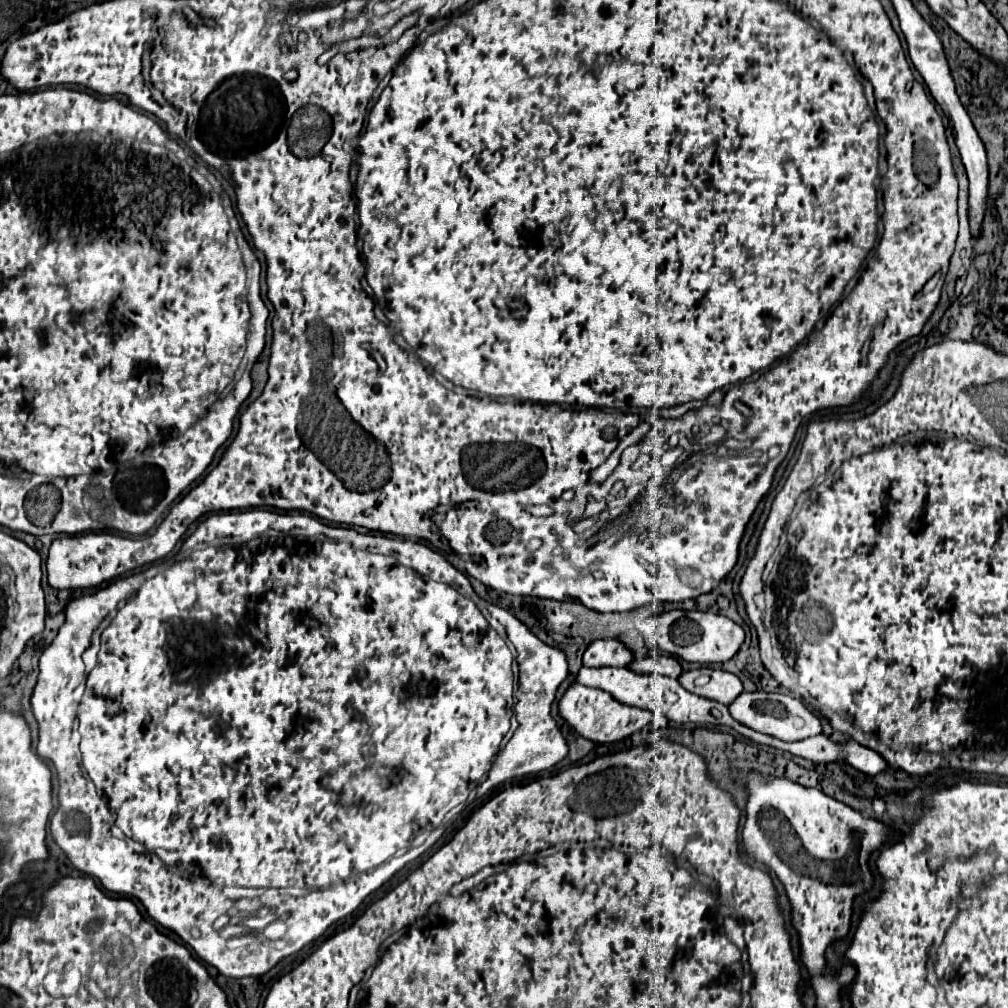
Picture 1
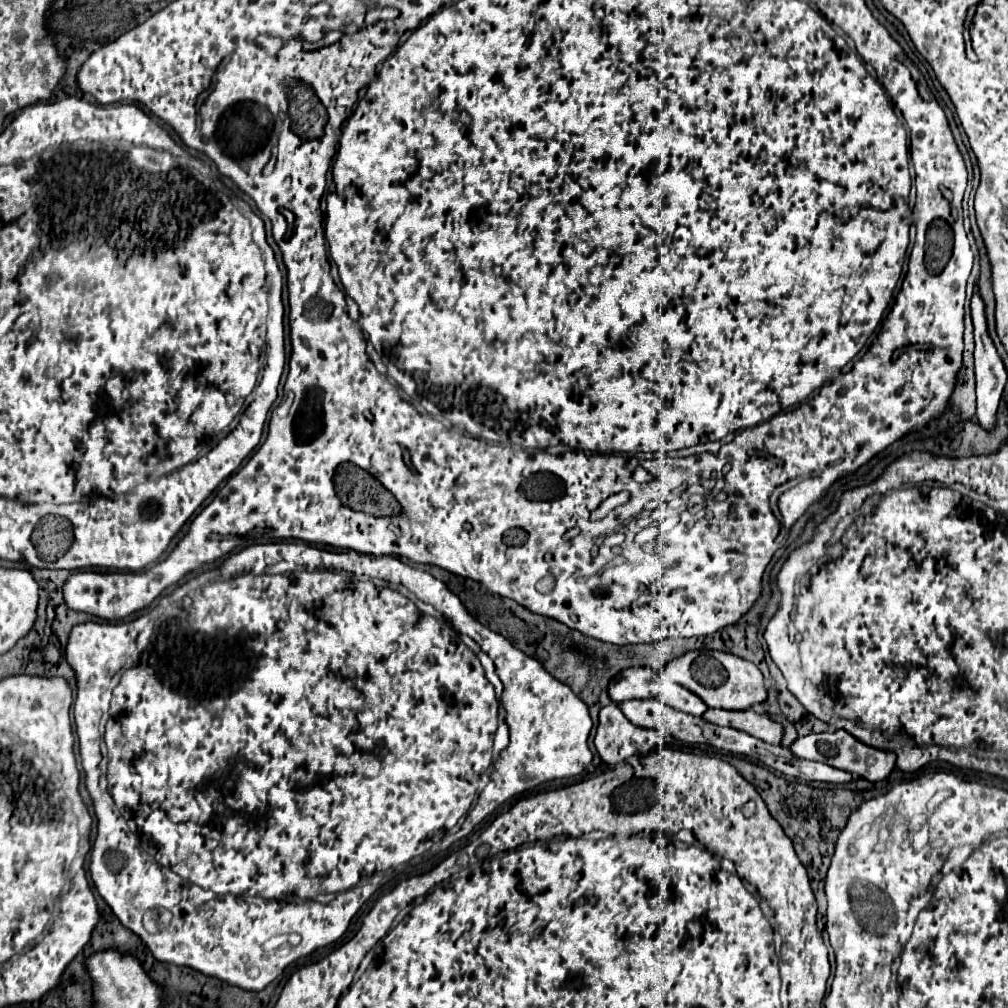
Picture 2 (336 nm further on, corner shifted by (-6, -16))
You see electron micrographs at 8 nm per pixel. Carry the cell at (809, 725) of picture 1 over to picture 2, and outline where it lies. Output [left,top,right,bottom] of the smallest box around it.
[791,730,895,782]

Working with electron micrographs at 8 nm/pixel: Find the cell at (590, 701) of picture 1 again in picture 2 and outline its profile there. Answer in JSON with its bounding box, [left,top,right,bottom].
[595,702,659,764]

